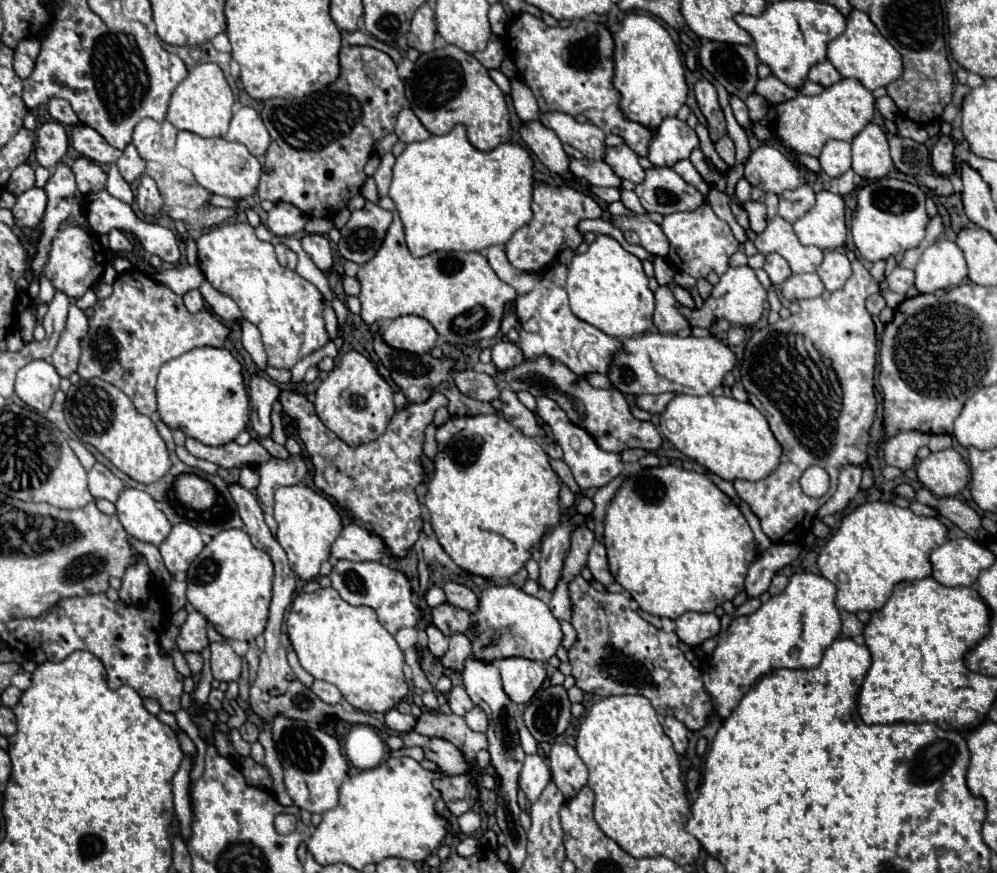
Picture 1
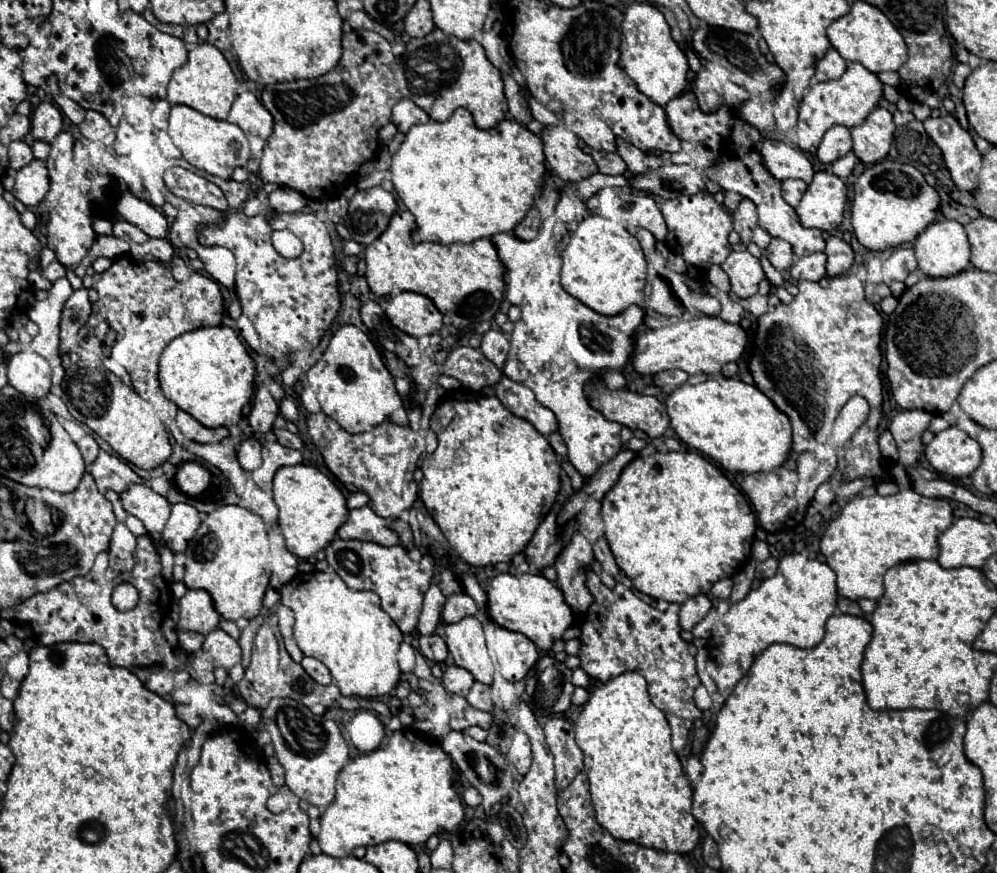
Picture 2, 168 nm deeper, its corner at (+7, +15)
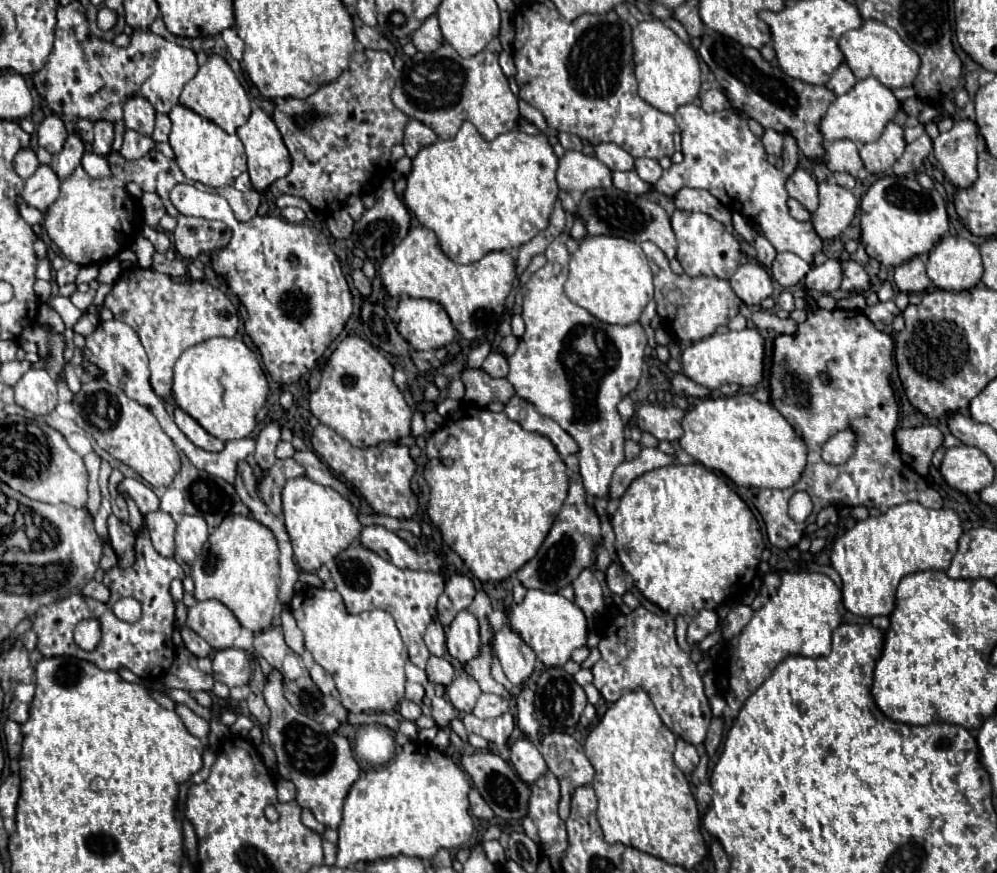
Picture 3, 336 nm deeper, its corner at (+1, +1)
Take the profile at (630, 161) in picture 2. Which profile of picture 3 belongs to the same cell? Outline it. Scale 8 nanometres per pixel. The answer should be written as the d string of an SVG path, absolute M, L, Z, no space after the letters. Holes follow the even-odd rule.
M635 159L635 171L643 181L651 185L655 185L661 177L661 165L655 159Z

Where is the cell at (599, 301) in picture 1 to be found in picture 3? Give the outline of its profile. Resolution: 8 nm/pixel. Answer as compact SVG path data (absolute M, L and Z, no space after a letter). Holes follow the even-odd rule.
M587 235L571 255L567 297L587 309L593 317L611 325L629 325L639 321L645 305L653 297L653 275L639 243L611 235Z

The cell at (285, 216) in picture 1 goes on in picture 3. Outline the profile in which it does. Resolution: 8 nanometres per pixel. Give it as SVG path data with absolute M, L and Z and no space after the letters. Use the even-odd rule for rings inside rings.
M285 207L285 209L281 209L281 217L287 219L289 223L301 223L301 221L305 221L305 211L299 207Z

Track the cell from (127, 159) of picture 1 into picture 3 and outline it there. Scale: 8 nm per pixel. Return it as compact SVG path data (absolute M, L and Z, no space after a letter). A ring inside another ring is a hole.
M127 129L125 135L123 135L123 147L121 147L119 153L121 153L125 159L131 159L131 161L133 161L133 159L141 159L143 155L147 155L153 147L155 147L153 139L143 137L143 135L139 135L137 131Z

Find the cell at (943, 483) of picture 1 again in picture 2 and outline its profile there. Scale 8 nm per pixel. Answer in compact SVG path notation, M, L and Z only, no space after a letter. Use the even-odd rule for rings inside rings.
M951 425L939 431L923 449L925 459L943 475L971 475L981 463L981 449L975 439Z

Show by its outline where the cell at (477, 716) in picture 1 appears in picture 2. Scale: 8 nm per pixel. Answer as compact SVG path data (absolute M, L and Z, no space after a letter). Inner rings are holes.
M473 683L471 691L467 693L465 699L475 709L493 711L493 703L491 703L491 695L489 695L489 685L485 685L485 683Z

